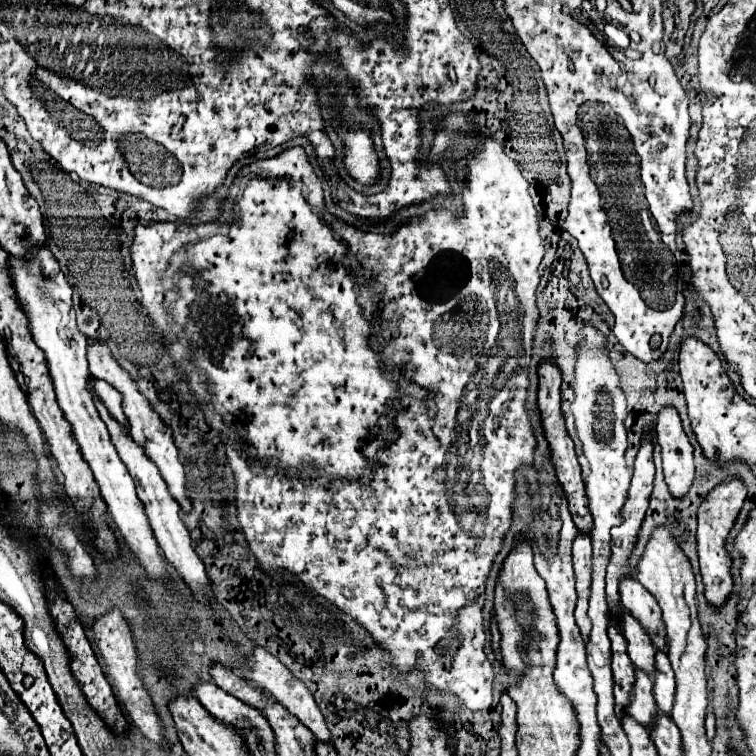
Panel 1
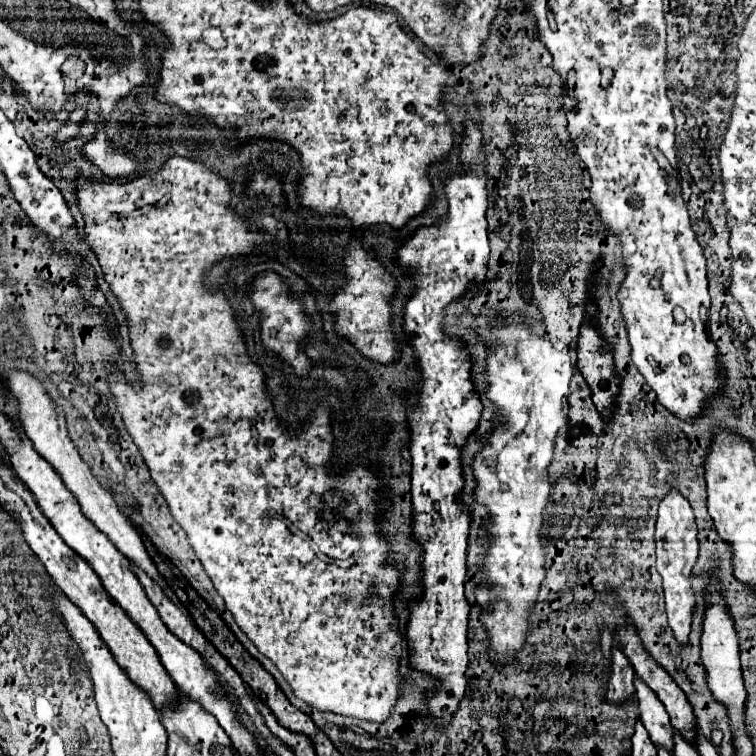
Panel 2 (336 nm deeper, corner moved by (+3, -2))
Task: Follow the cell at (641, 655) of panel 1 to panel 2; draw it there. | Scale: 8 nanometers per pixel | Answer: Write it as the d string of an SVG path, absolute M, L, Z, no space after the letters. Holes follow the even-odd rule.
M635 679L635 697L639 703L639 713L641 721L649 733L649 737L655 741L655 745L663 745L665 749L671 749L673 743L673 729L669 723L669 715L665 713L665 705L655 697L653 689L645 685L643 679Z

